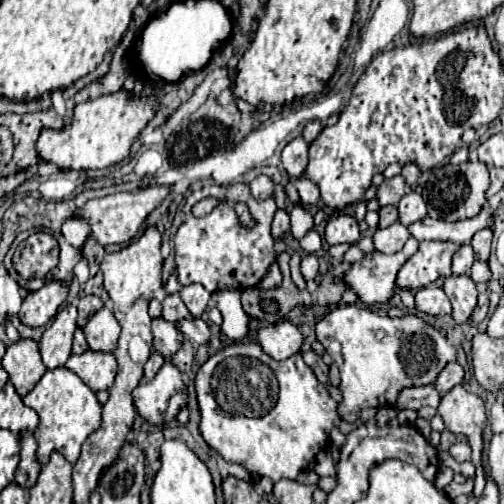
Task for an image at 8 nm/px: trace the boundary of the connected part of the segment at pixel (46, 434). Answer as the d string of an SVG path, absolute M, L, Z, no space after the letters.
M66 367L46 371L42 379L36 383L36 387L24 397L24 405L32 407L40 417L40 423L34 433L38 441L36 457L40 465L46 465L50 461L52 451L60 451L70 463L76 463L82 443L88 439L90 433L94 433L100 427L102 419L102 407L98 405L96 395L80 381L78 375L74 375Z

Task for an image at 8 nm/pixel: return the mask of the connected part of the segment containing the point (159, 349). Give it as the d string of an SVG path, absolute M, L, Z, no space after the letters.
M160 319L152 321L152 335L154 335L154 349L164 359L170 359L182 347L182 333L174 323Z

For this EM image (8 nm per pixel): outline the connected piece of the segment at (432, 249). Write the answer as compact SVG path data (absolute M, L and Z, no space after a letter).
M420 241L420 249L398 271L396 285L410 291L418 291L438 279L452 275L452 255L460 249L460 243L452 241Z

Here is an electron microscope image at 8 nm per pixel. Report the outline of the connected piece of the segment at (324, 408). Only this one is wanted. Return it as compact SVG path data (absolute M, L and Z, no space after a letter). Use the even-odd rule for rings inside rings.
M252 341L245 344L235 342L211 356L196 373L196 394L201 415L200 433L204 441L214 451L218 451L224 461L242 465L254 479L268 477L274 483L282 479L296 479L300 471L310 469L314 465L316 455L328 445L330 431L340 425L340 417L336 413L338 403L328 395L324 385L312 373L312 369L302 361L300 353L284 361L272 361L268 359L268 355L264 355L260 345ZM254 351L258 359L264 359L264 363L270 365L278 379L278 403L268 415L260 419L224 415L224 411L216 407L216 401L212 399L212 389L208 387L212 367L216 367L216 363L224 359L224 355L254 355Z

